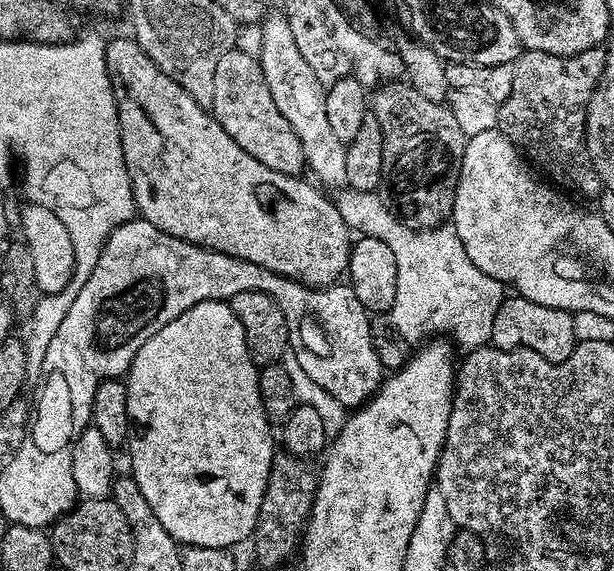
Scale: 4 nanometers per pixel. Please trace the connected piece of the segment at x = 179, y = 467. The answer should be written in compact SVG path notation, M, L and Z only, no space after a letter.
M219 300L216 302L201 302L188 312L176 316L156 336L152 336L136 352L132 360L130 369L125 375L124 381L126 391L128 392L128 416L132 426L132 437L128 442L128 451L130 450L130 468L129 473L133 475L136 484L140 486L140 491L148 500L149 507L156 514L156 520L171 534L178 544L183 547L203 546L204 548L227 548L237 547L237 542L242 542L251 537L254 533L254 525L260 512L260 500L264 500L264 488L268 484L268 472L272 468L272 460L276 453L276 438L270 435L272 423L266 417L262 401L260 400L260 388L258 387L259 367L254 365L250 358L250 353L244 340L244 328L240 328L240 320L232 312L229 301Z

